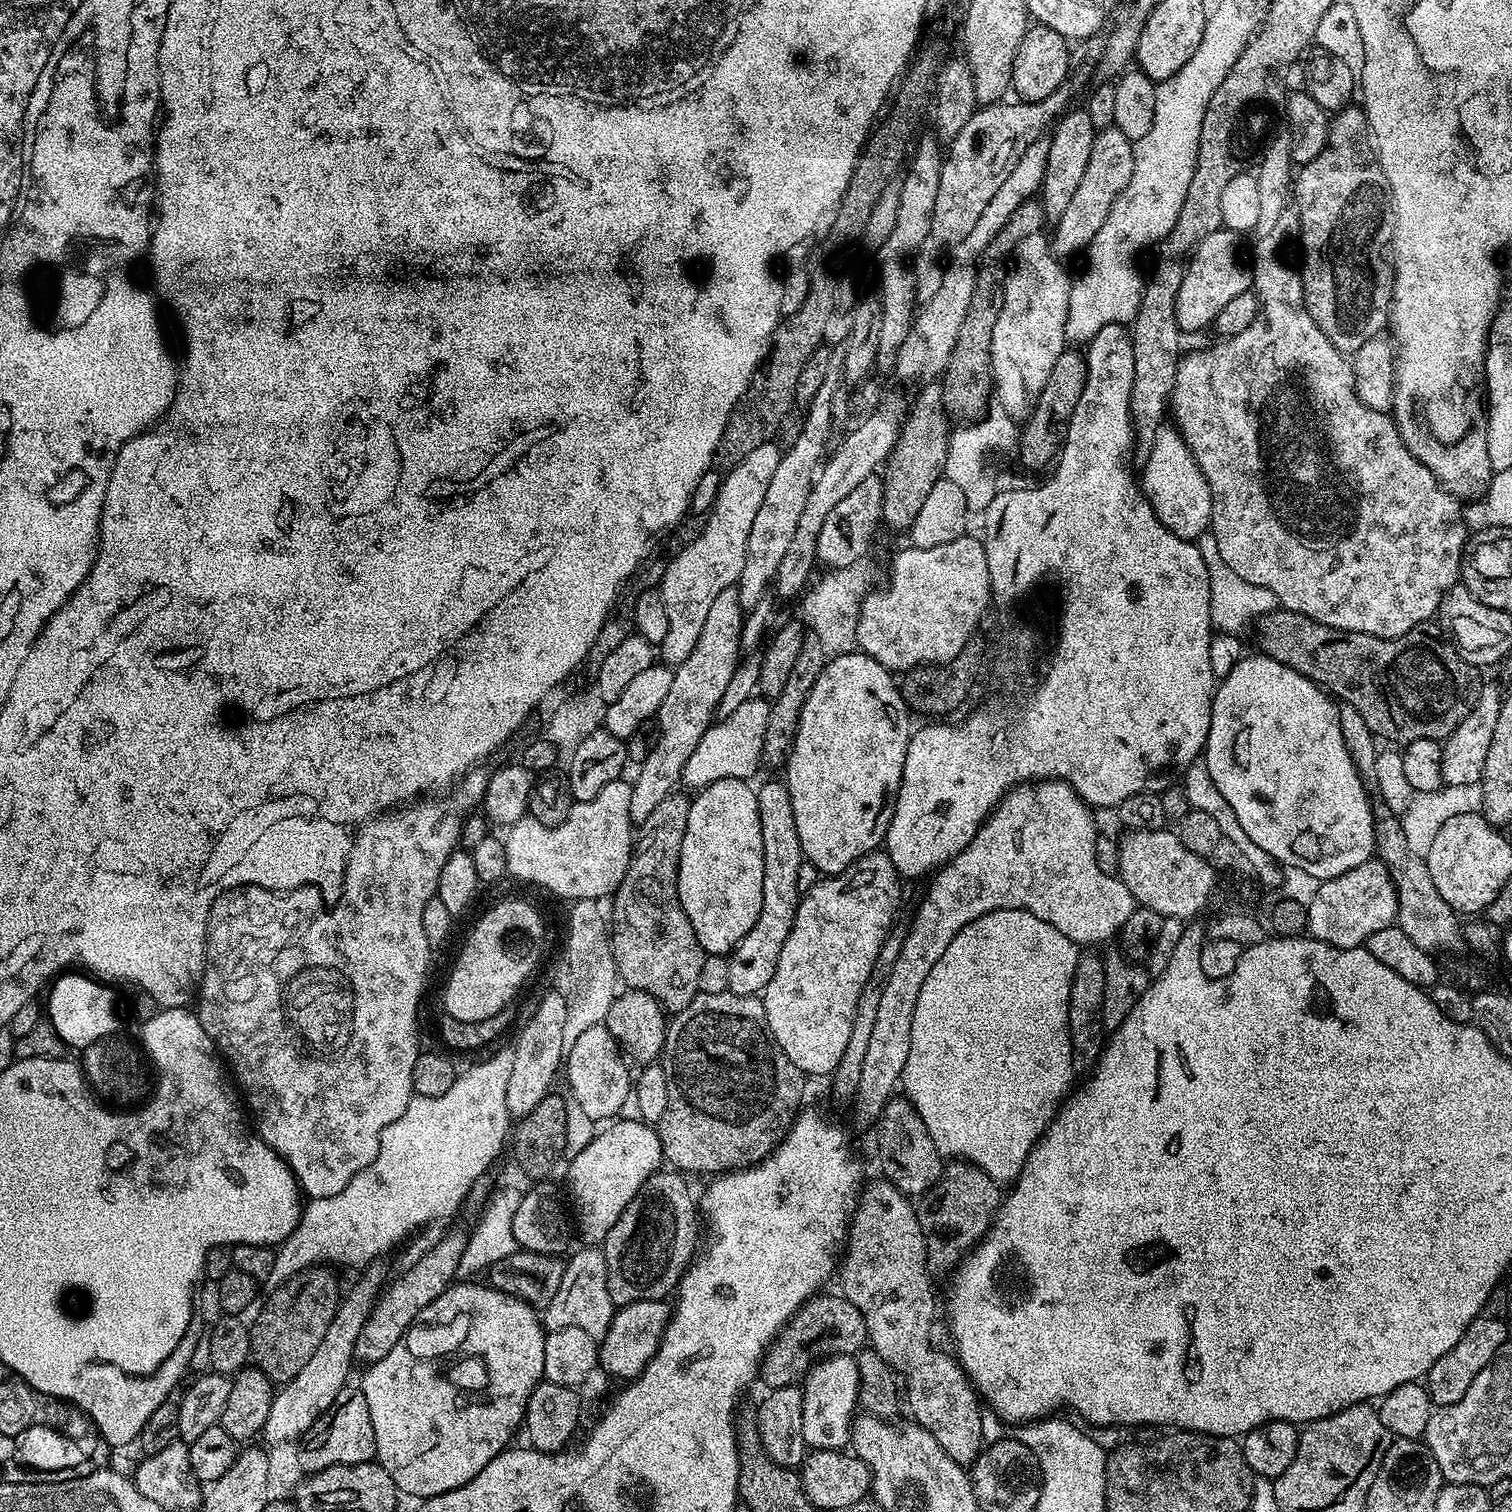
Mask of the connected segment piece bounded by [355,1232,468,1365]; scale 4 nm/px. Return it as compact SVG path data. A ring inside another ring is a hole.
M448 1232L444 1237L441 1235L429 1252L425 1252L422 1258L418 1258L418 1262L407 1265L403 1269L405 1272L392 1285L388 1284L383 1289L382 1295L375 1301L372 1312L368 1315L368 1320L362 1326L361 1333L358 1334L355 1348L357 1361L364 1360L365 1365L373 1364L386 1358L386 1354L390 1354L390 1350L394 1350L394 1346L406 1335L410 1325L418 1318L418 1314L422 1310L426 1310L426 1306L430 1306L430 1302L434 1302L434 1298L442 1295L457 1279L458 1262L462 1262L462 1250L466 1250L467 1241L468 1236L465 1233Z

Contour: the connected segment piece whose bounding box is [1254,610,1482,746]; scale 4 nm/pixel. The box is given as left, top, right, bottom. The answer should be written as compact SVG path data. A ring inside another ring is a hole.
M1277 610L1260 617L1254 625L1254 631L1256 644L1260 647L1257 649L1263 655L1292 667L1337 701L1354 706L1354 710L1362 716L1362 722L1366 722L1373 736L1381 741L1393 740L1396 746L1418 742L1418 738L1441 742L1447 740L1458 722L1462 722L1462 718L1470 714L1472 704L1482 687L1482 679L1476 673L1479 671L1474 670L1456 645L1445 639L1441 629L1436 626L1421 626L1398 638L1387 640L1370 634L1331 628L1297 612Z

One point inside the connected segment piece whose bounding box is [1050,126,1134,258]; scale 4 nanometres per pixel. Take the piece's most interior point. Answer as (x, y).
(1110, 166)

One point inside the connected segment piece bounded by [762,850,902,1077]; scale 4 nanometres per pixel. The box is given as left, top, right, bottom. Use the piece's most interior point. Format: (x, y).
(841, 923)

